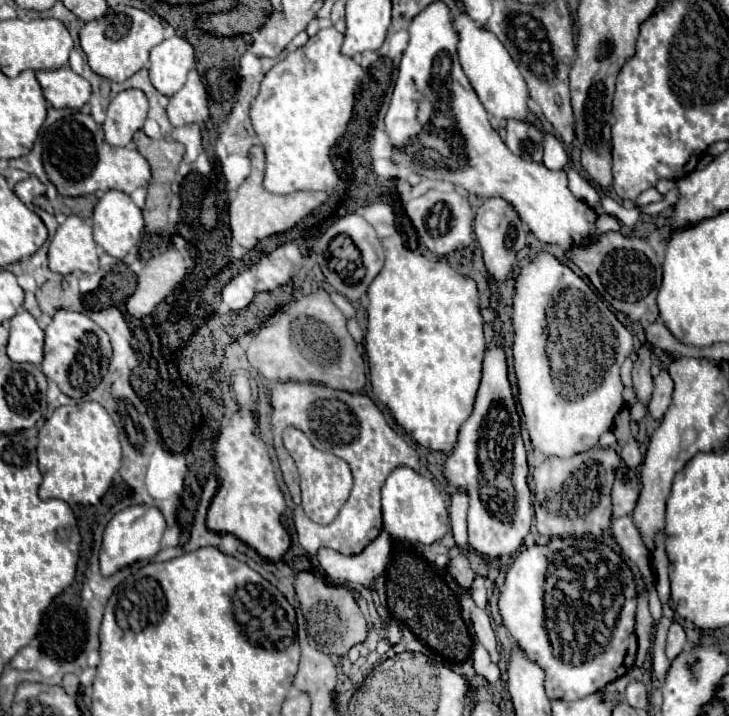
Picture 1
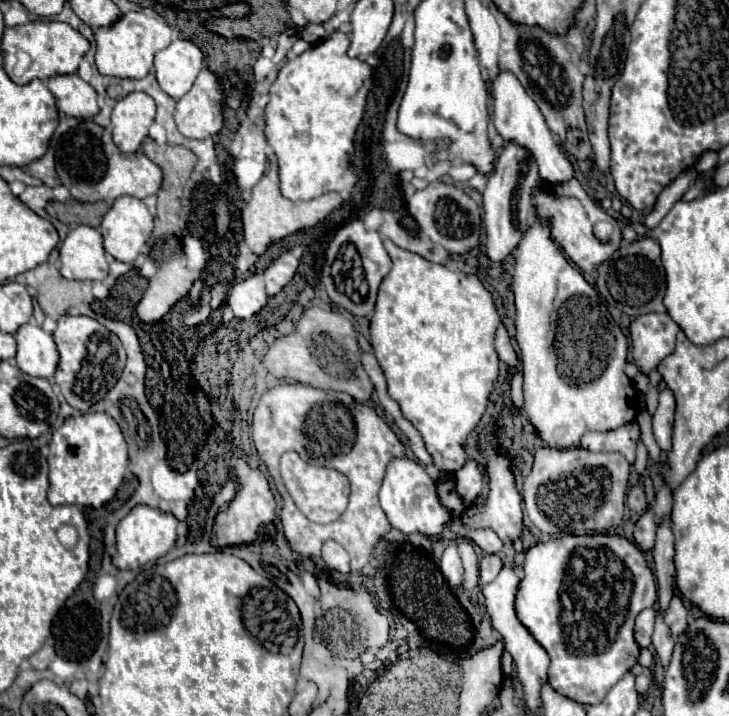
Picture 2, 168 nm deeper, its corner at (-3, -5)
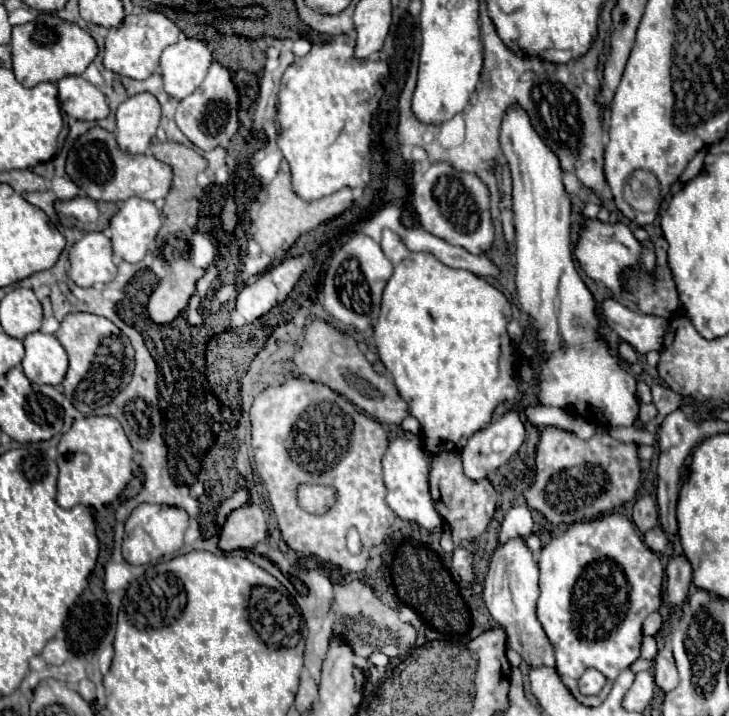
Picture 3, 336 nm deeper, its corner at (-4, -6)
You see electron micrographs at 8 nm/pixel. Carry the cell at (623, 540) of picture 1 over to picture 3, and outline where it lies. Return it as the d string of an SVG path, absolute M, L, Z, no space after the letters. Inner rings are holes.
M654 527L644 535L644 543L654 551L654 553L664 553L668 549L668 535L664 533L662 527Z

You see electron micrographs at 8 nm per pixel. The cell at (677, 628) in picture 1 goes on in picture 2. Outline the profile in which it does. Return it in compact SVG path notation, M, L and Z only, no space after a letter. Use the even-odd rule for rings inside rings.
M673 596L671 604L669 604L669 610L665 612L665 622L671 628L673 636L683 634L683 630L687 628L687 610L685 610L679 596Z

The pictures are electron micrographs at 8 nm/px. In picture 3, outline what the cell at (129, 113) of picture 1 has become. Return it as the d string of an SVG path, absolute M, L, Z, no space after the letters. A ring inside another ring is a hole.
M138 93L116 111L116 141L126 153L146 153L160 123L160 103L154 95Z

